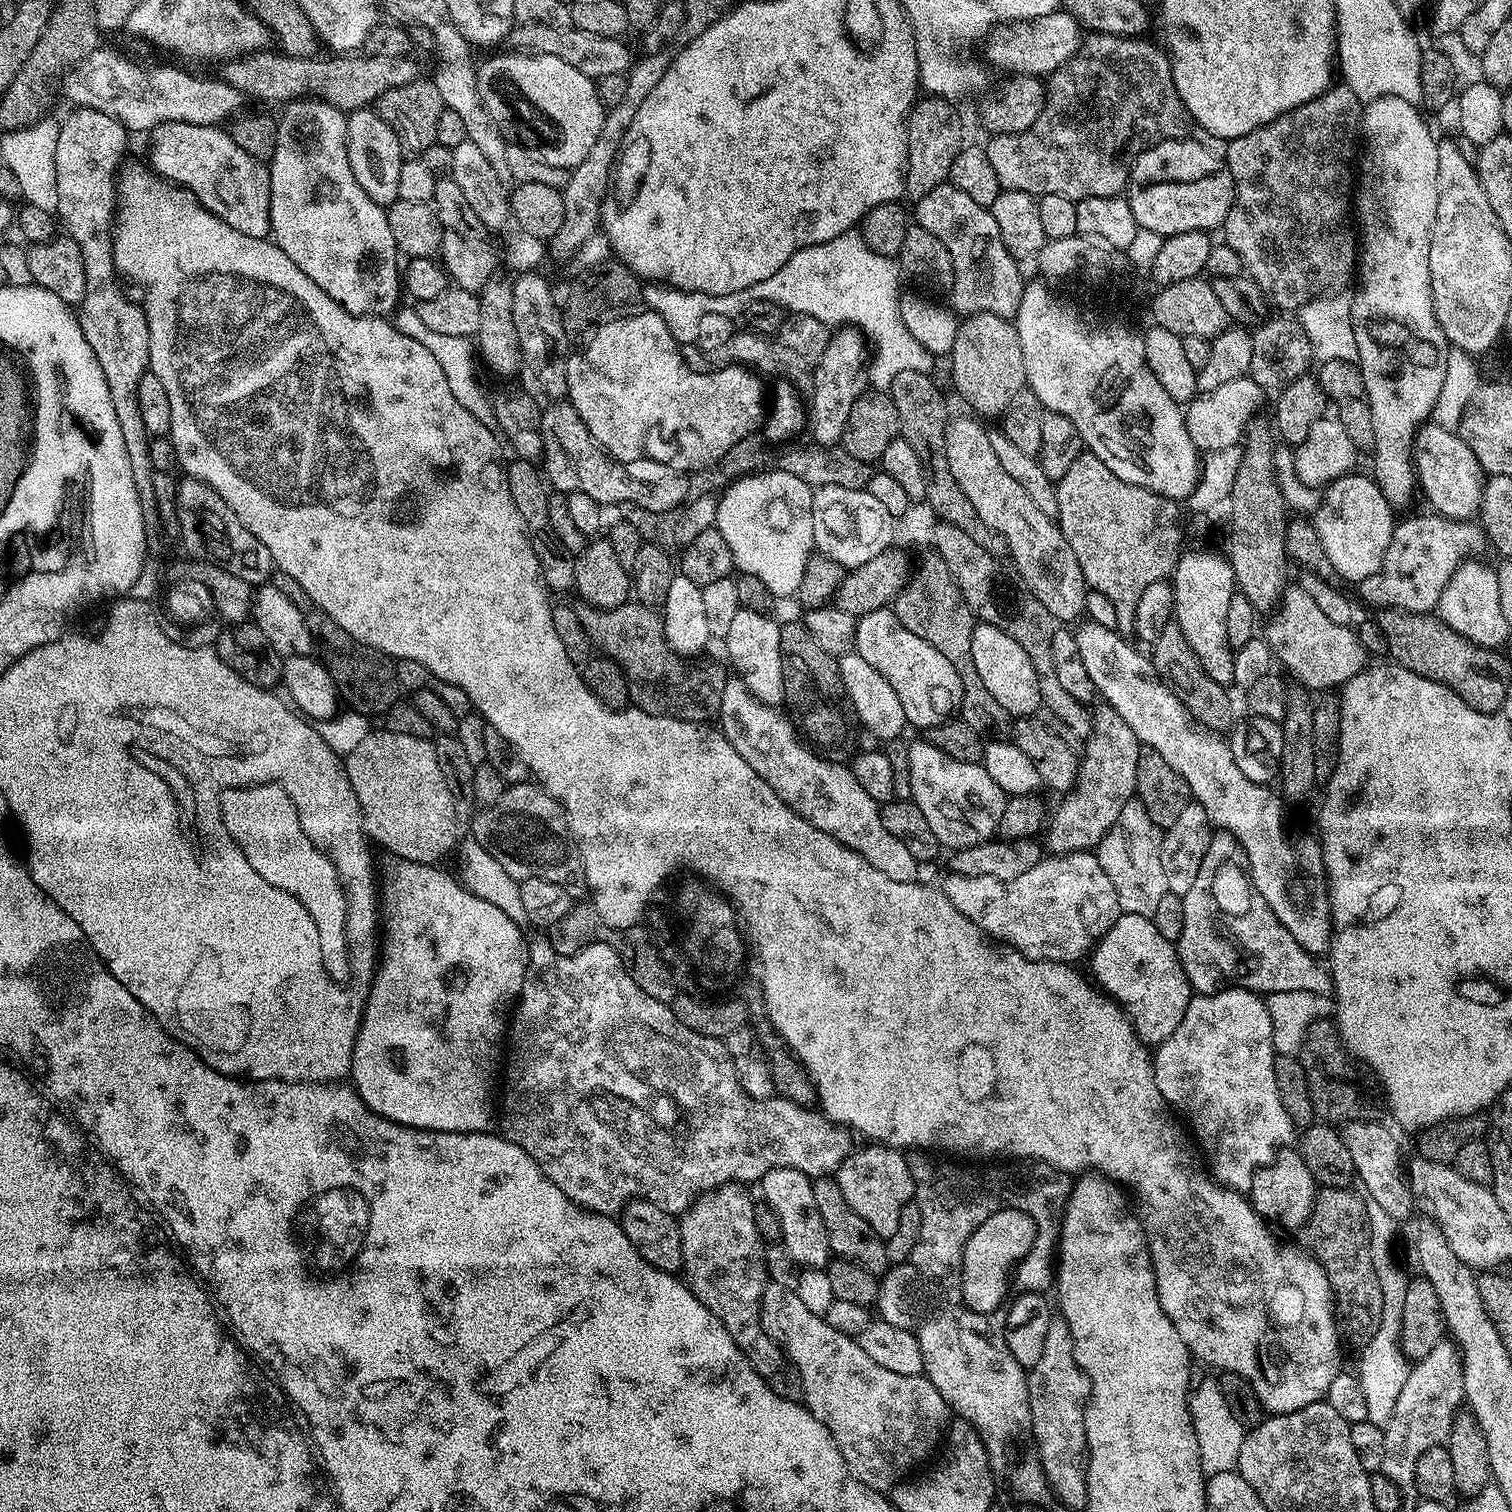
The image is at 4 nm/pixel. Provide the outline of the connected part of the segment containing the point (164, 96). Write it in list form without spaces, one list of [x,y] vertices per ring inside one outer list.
[[[107,46],[97,48],[85,60],[72,65],[63,73],[63,80],[64,96],[73,100],[76,108],[102,110],[102,114],[110,114],[110,118],[114,118],[132,134],[151,133],[152,129],[166,122],[220,126],[231,121],[246,101],[245,94],[227,84],[223,78],[207,80],[204,76],[191,76],[168,64],[143,68],[127,60],[122,53],[111,52]]]

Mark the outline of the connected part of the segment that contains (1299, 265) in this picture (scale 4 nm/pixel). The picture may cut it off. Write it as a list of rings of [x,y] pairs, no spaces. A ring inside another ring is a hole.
[[[1343,82],[1333,83],[1331,88],[1327,88],[1318,98],[1274,118],[1266,126],[1258,126],[1258,130],[1250,130],[1250,134],[1242,134],[1242,138],[1234,138],[1228,141],[1228,149],[1223,159],[1228,165],[1232,181],[1234,182],[1234,198],[1230,210],[1226,214],[1222,225],[1223,243],[1229,244],[1242,258],[1244,272],[1252,277],[1254,282],[1264,292],[1269,305],[1276,310],[1288,310],[1292,308],[1298,310],[1307,300],[1314,300],[1318,296],[1331,293],[1339,284],[1350,281],[1354,276],[1354,269],[1358,261],[1358,236],[1354,231],[1353,221],[1350,219],[1350,209],[1354,204],[1354,160],[1352,164],[1352,151],[1358,148],[1358,129],[1361,127],[1362,101],[1350,90],[1350,86]]]

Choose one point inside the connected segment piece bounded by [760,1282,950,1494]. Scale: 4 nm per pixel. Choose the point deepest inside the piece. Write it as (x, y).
(884, 1424)

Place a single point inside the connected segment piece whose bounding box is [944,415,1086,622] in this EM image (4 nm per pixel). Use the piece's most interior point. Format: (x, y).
(1039, 554)

